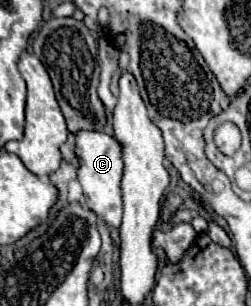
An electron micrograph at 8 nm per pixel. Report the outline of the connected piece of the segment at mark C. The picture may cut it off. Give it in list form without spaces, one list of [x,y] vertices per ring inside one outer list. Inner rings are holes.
[[[79,130],[75,134],[75,154],[79,160],[77,176],[87,198],[87,206],[105,218],[113,228],[119,228],[121,208],[121,178],[123,178],[123,144],[105,130]]]

